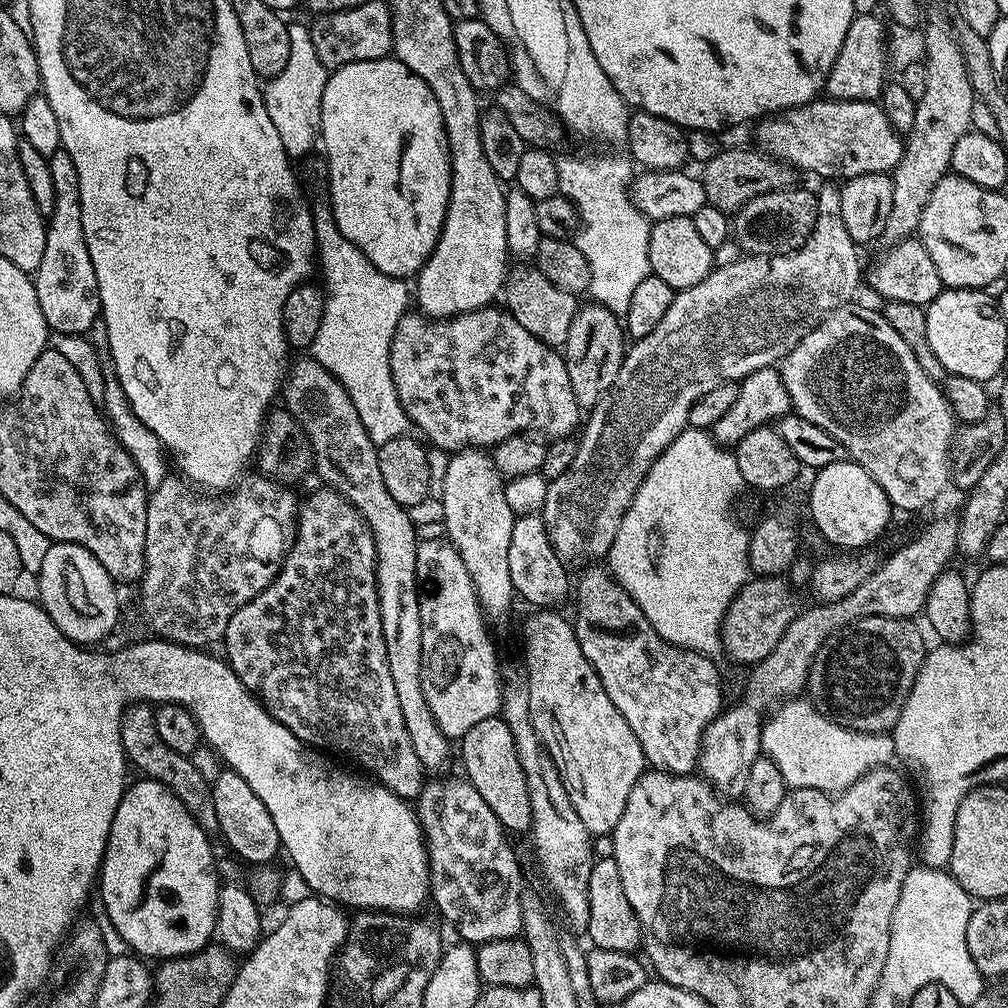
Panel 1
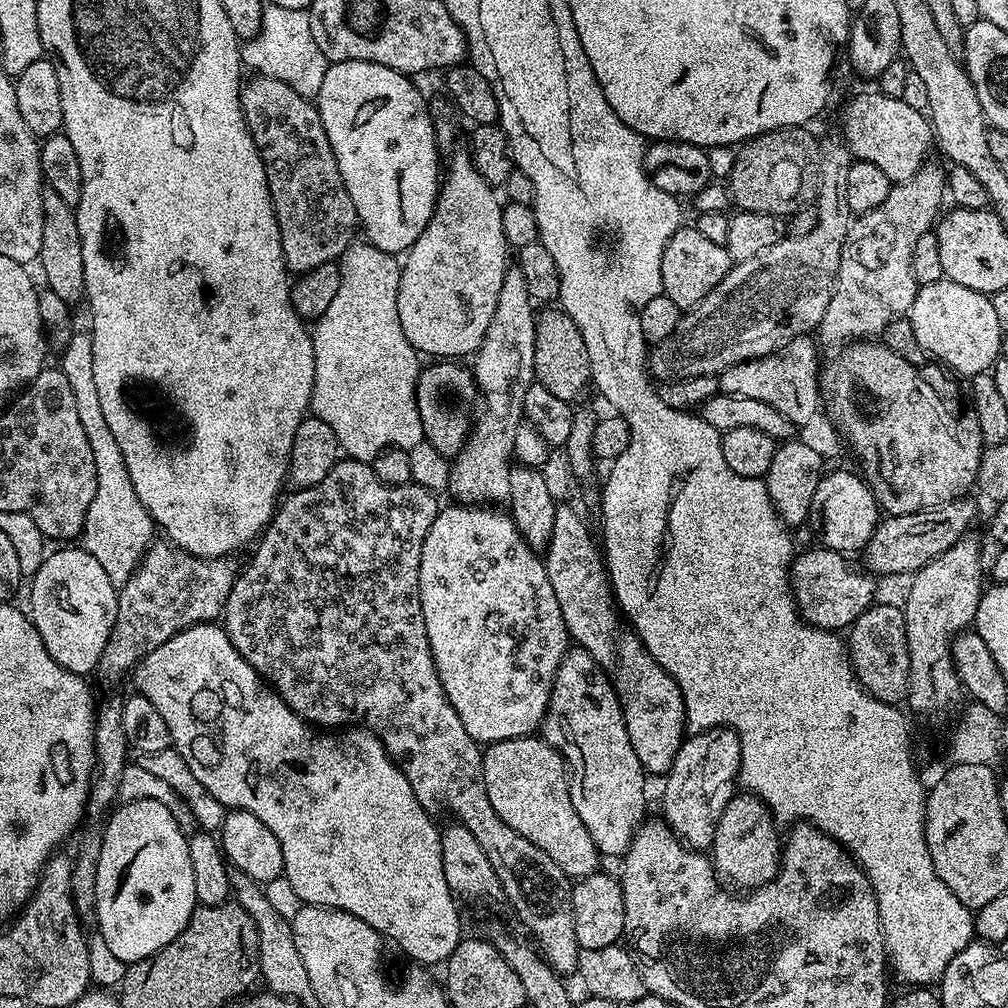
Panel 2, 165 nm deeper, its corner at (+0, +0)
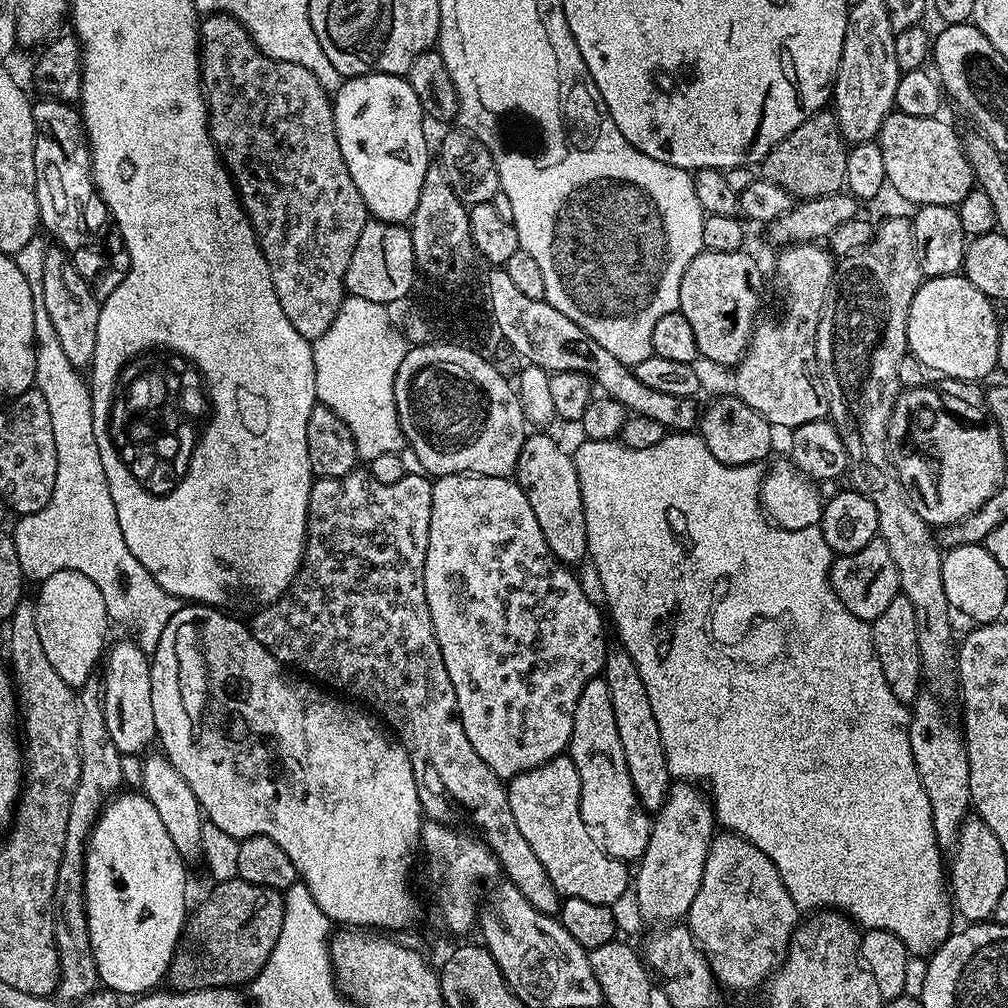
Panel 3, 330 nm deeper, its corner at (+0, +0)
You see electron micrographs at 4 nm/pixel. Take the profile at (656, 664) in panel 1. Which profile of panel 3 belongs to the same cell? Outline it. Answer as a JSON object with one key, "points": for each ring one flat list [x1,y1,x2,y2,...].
{"points":[[536,430,533,434,525,435,524,445,522,446,522,454,518,454,518,462,516,463,516,471,514,473,514,479,521,488,524,489,524,493,528,496,528,501,530,502,530,510,534,510,534,518,538,518,538,526,542,526,542,534,546,538,546,542,550,546,550,550,556,556,557,560,565,566,576,566,576,563,580,559,585,559,588,556,588,539,586,538,586,518,584,517,584,507,582,506,582,490,580,489,580,483,578,482,578,470,574,466,572,461,573,453,571,451,567,452,558,441,552,436,547,436,547,431]]}

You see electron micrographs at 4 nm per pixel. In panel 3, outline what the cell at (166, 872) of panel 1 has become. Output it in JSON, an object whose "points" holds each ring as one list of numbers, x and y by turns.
{"points":[[143,794,124,795,117,795,104,805,100,819,97,820,96,826,88,838,88,854,84,857,84,901,86,902,88,925,90,926,90,946,94,950,94,962,98,966,100,984,105,989,132,998,137,994,147,994,153,991,159,985,156,983,159,980,163,981,168,975,168,968,172,964,172,957,176,955,178,945,181,943,186,923,184,895,188,892,188,876,184,873,186,861,180,857,178,850,174,850,174,842,170,842,170,834,166,834,166,826,162,826,162,818,158,818,158,810,154,810,154,806,149,802,148,797]]}

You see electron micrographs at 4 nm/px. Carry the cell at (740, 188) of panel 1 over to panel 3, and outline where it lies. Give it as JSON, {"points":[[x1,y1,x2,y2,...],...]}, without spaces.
{"points":[[821,110,806,118,798,130,782,138,782,142,770,150,762,162,762,176,788,192,792,198,813,200,819,196,833,196,845,187,847,157,848,148,840,134,835,111]]}

